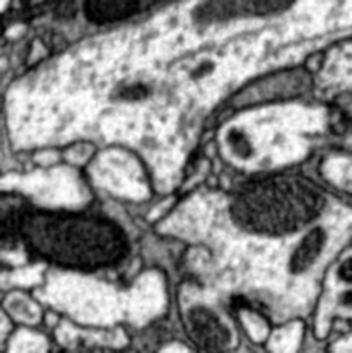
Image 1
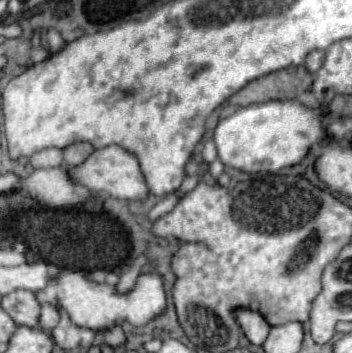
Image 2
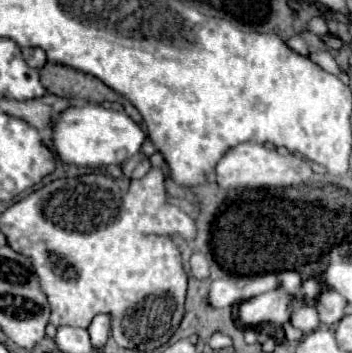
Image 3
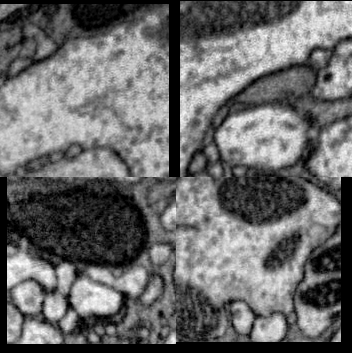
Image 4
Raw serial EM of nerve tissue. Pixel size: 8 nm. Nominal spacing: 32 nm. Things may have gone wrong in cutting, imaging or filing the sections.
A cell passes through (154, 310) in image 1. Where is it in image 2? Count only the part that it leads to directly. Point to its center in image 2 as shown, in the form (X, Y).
(90, 304)

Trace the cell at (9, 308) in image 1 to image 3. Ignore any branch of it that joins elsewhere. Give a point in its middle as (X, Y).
(330, 306)

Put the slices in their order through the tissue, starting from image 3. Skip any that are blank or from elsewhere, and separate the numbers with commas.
3, 4, 2, 1

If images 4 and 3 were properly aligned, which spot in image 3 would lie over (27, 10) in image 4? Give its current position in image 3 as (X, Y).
(316, 6)

